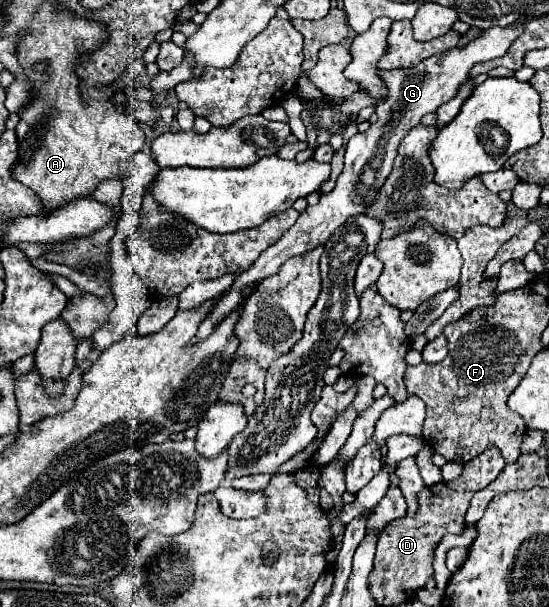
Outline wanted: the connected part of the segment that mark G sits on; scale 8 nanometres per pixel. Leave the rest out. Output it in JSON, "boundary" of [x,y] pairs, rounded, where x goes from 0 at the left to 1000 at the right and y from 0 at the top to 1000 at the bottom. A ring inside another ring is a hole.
{"boundary":[[[945,31],[945,38],[934,38],[931,44],[894,44],[887,51],[876,54],[872,64],[858,68],[851,77],[843,81],[829,81],[829,84],[814,84],[807,91],[792,91],[785,97],[774,97],[770,104],[756,107],[752,114],[734,114],[734,117],[694,117],[694,130],[705,143],[705,163],[698,170],[690,170],[683,176],[683,186],[690,193],[690,199],[683,206],[676,206],[676,213],[668,219],[650,219],[639,226],[639,232],[632,236],[632,252],[628,252],[628,275],[621,282],[621,288],[614,292],[610,311],[596,321],[585,321],[581,334],[570,341],[559,341],[541,367],[490,410],[483,410],[472,427],[457,437],[457,443],[450,443],[443,453],[435,453],[421,473],[417,483],[410,483],[399,499],[392,502],[392,509],[381,516],[381,522],[366,532],[359,555],[352,558],[352,565],[359,565],[362,558],[384,552],[388,539],[413,522],[413,516],[432,506],[432,499],[443,493],[443,473],[450,470],[468,470],[472,463],[479,463],[486,453],[501,453],[501,446],[508,446],[508,440],[519,433],[519,427],[537,423],[537,420],[552,420],[566,410],[574,410],[577,404],[588,404],[614,374],[621,374],[636,357],[650,357],[661,354],[668,348],[668,341],[687,328],[705,288],[716,278],[716,262],[723,259],[723,239],[734,229],[734,222],[745,219],[745,213],[752,213],[770,189],[796,183],[811,166],[825,163],[836,140],[854,127],[854,117],[865,104],[876,100],[891,100],[902,94],[913,94],[923,87],[927,74],[945,61],[945,54],[953,54],[953,38],[956,31]]]}

